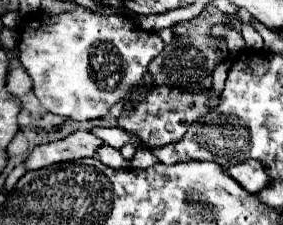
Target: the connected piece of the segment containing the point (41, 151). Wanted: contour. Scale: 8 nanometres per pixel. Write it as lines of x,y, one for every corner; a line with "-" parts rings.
77,130
63,140
35,146
25,160
25,166
27,170
39,170
43,166
51,166
59,162
93,158
101,146
103,146
103,140
97,138
93,132

